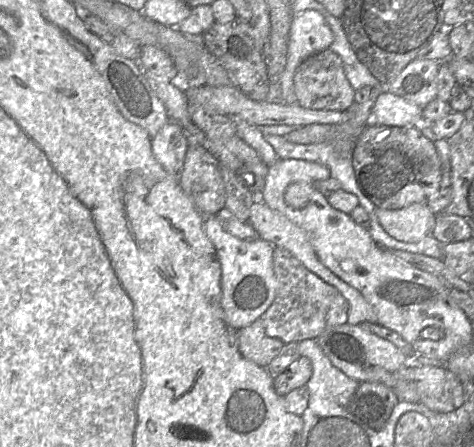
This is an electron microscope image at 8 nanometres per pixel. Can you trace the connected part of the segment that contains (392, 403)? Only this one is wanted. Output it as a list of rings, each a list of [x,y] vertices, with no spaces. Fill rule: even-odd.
[[[359,382],[348,401],[348,409],[374,430],[381,430],[400,402],[394,390],[380,382]]]

